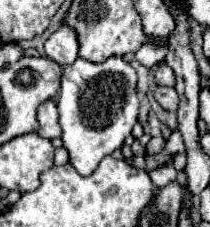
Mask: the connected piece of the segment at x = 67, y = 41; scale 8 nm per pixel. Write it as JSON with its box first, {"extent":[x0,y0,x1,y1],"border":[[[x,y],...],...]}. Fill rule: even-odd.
{"extent":[45,24,79,66],"border":[[[63,24],[55,34],[51,34],[45,42],[45,54],[55,60],[59,66],[69,66],[75,62],[79,52],[79,40],[75,28]]]}

